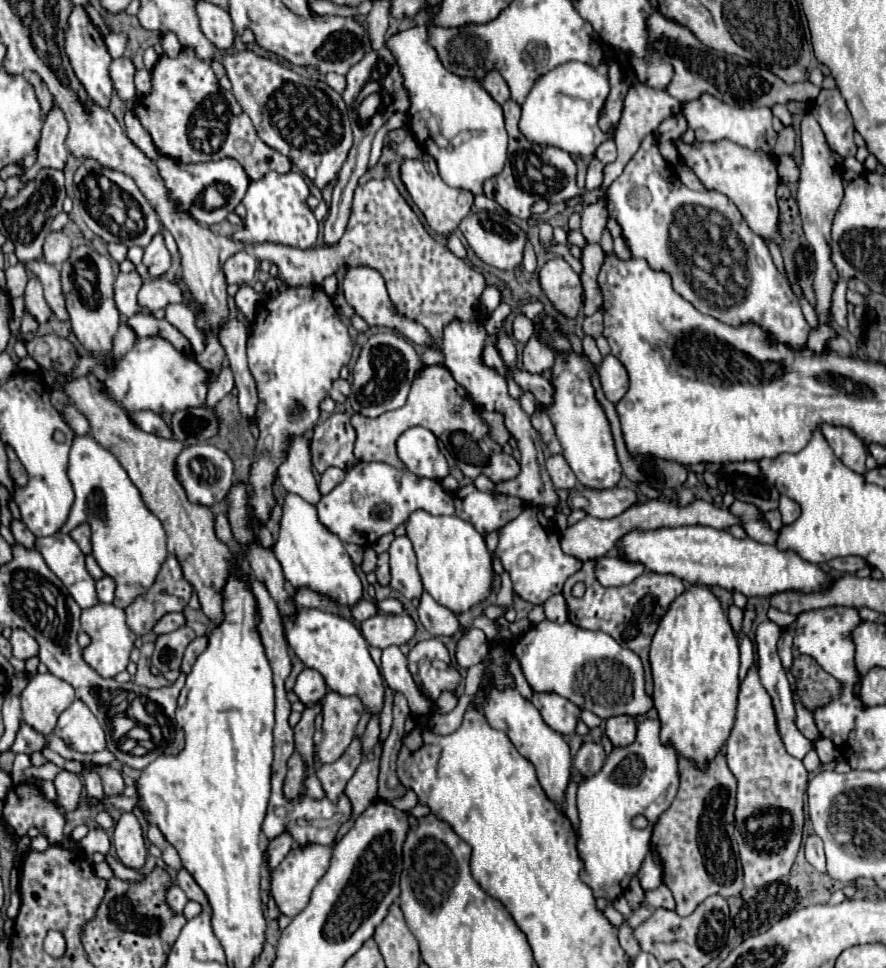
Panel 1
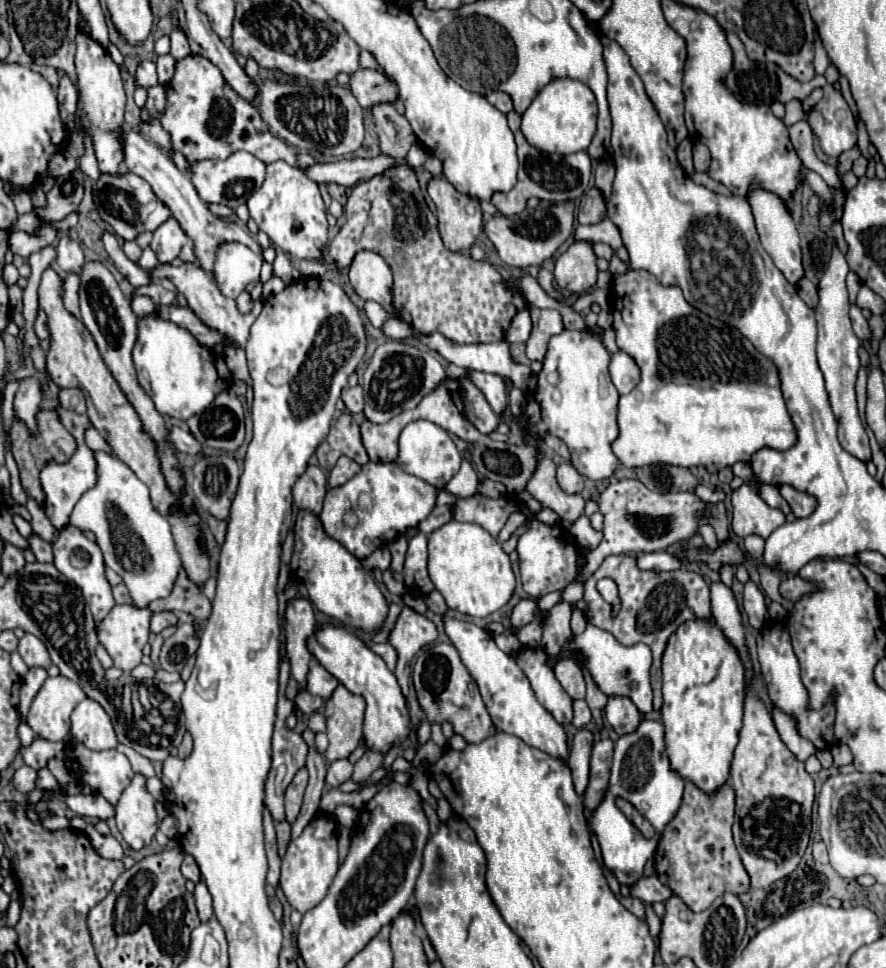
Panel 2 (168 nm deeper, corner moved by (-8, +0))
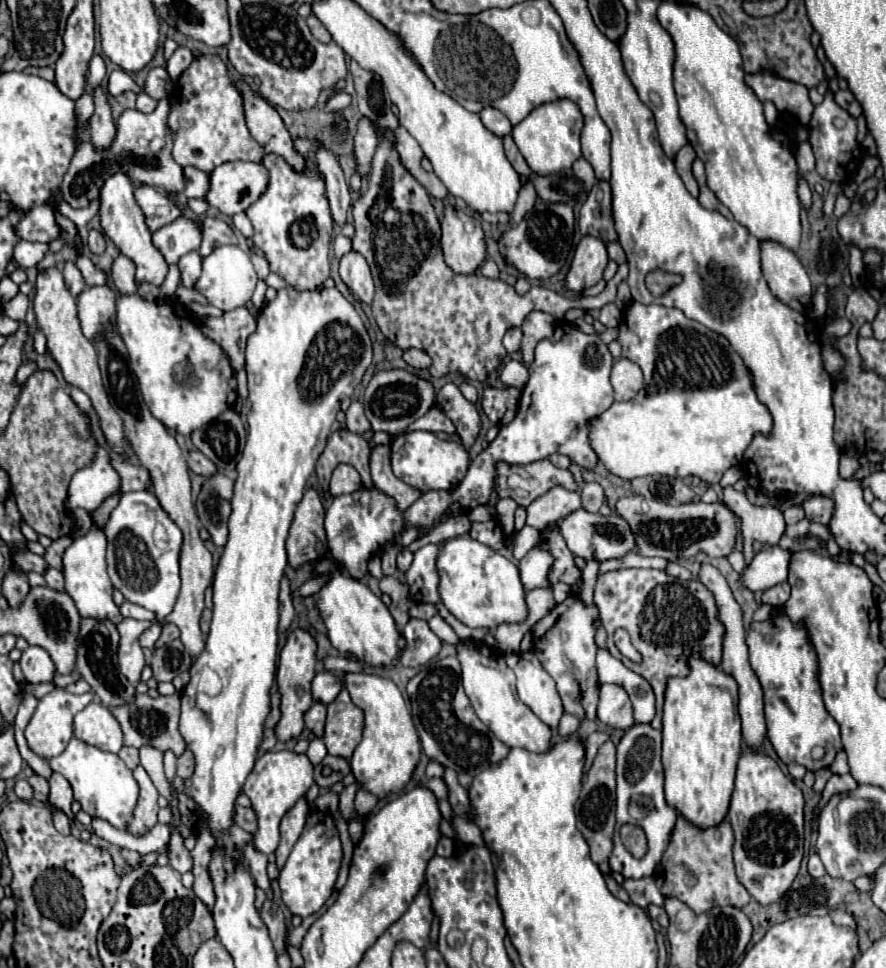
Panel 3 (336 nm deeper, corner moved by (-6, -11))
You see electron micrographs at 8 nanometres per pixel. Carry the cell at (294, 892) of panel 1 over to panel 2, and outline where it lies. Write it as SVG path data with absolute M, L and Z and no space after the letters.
M325 812L319 814L321 816L315 816L297 840L291 840L281 866L281 890L291 908L299 910L301 914L311 910L325 898L327 888L331 886L339 868L337 830L335 830L337 824L331 816L323 816Z

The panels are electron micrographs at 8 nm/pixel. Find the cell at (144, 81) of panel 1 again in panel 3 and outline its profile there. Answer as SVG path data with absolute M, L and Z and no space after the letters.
M161 99L157 109L153 113L141 113L137 109L125 109L119 119L115 121L117 125L117 137L113 139L111 147L107 149L95 149L91 141L81 141L69 171L65 173L61 193L63 199L79 209L87 207L91 201L99 199L99 189L103 187L105 179L109 179L113 173L125 173L133 185L151 185L155 189L169 193L183 193L185 189L185 177L183 177L183 167L175 163L171 157L171 147L173 147L173 137L167 125L169 117L169 99Z

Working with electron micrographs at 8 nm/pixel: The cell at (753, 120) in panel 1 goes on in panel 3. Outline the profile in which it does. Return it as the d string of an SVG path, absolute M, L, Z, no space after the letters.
M663 1L657 9L657 19L663 29L671 35L675 43L675 63L673 79L679 99L679 113L687 127L687 139L695 149L697 157L705 163L707 185L719 197L723 205L729 207L735 221L739 221L747 231L759 241L775 241L791 251L797 251L801 239L801 205L795 197L795 181L799 175L795 155L791 149L783 149L769 135L769 125L763 117L763 103L745 85L745 71L741 63L739 45L731 35L721 31L717 23L699 7Z

